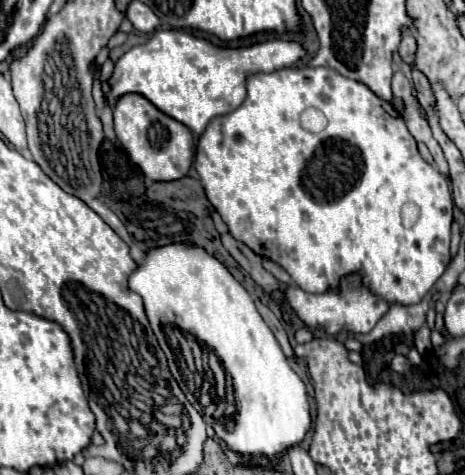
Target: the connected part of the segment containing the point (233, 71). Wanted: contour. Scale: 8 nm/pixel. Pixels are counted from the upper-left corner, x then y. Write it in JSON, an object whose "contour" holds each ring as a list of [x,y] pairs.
{"contour":[[[156,30],[146,44],[130,48],[114,62],[114,72],[108,78],[110,92],[104,98],[106,104],[114,106],[124,94],[140,94],[166,116],[202,134],[212,118],[224,116],[240,106],[246,94],[248,76],[288,68],[302,56],[304,50],[298,42],[280,38],[244,48],[218,48],[182,30]]]}

